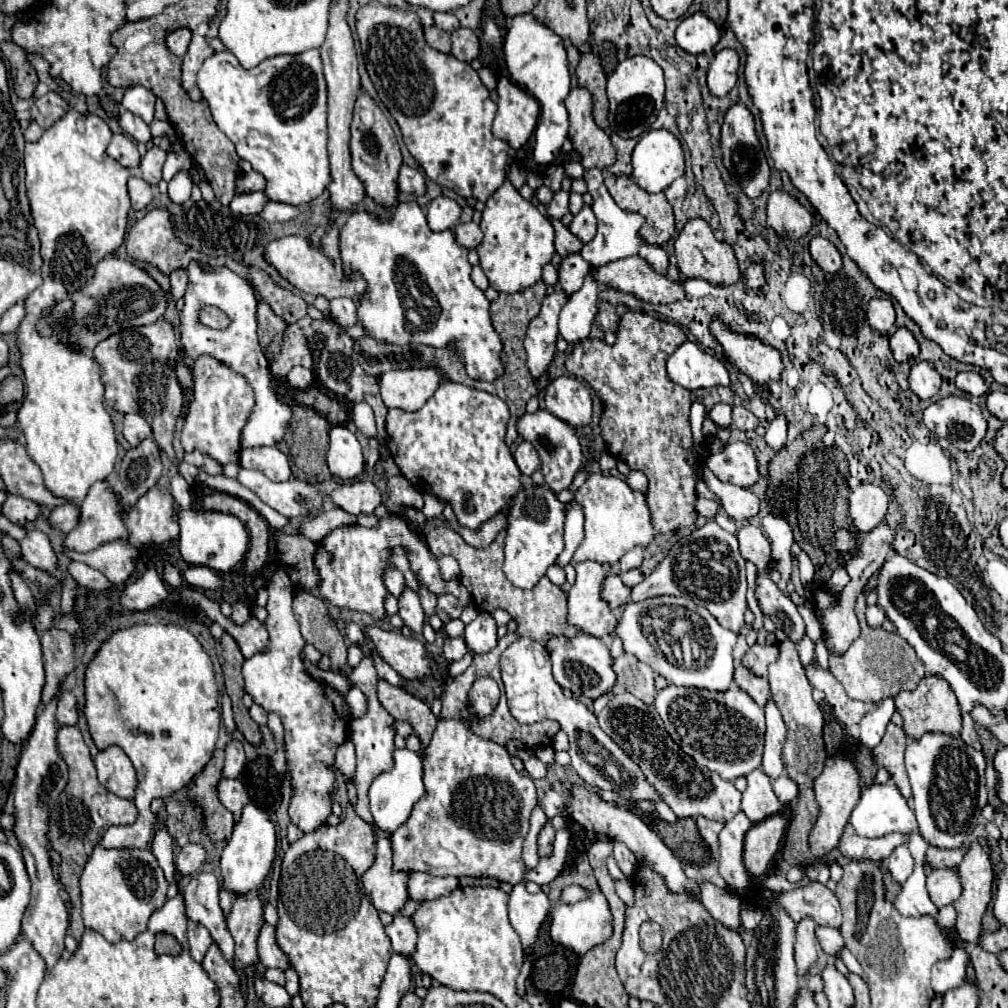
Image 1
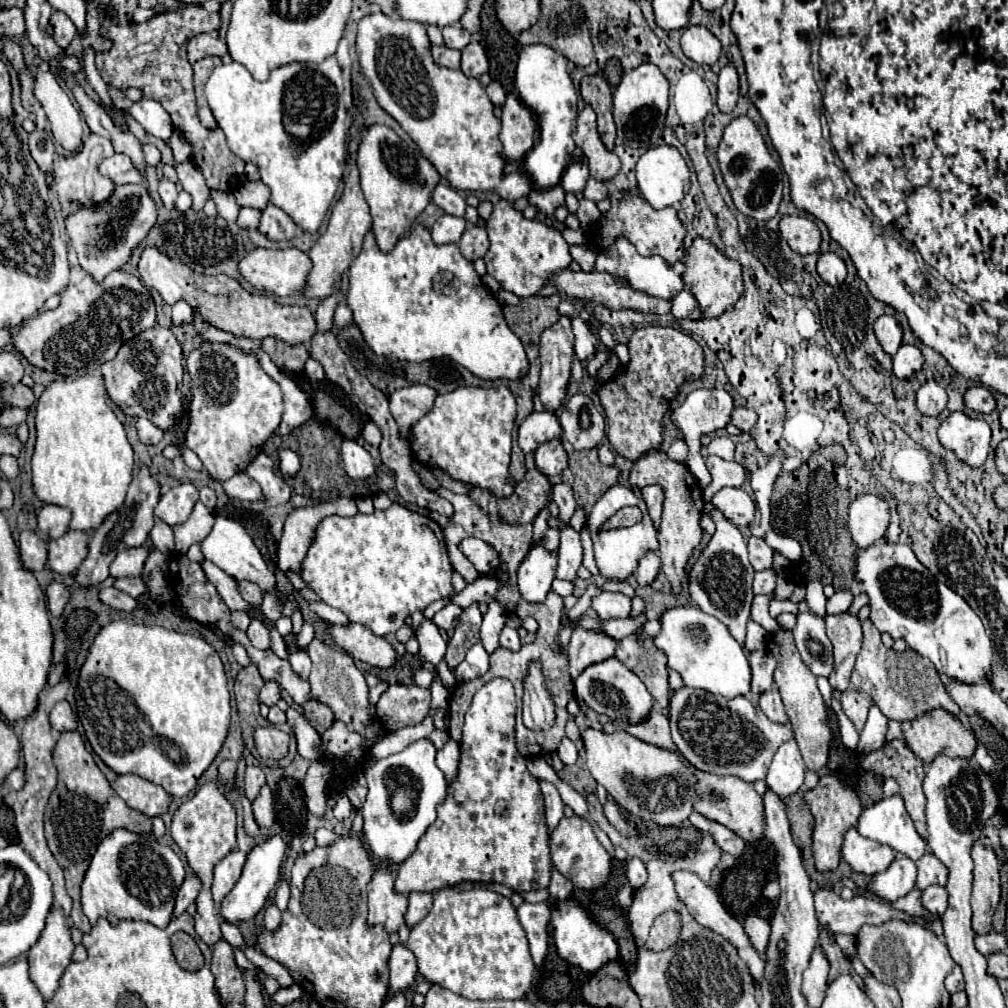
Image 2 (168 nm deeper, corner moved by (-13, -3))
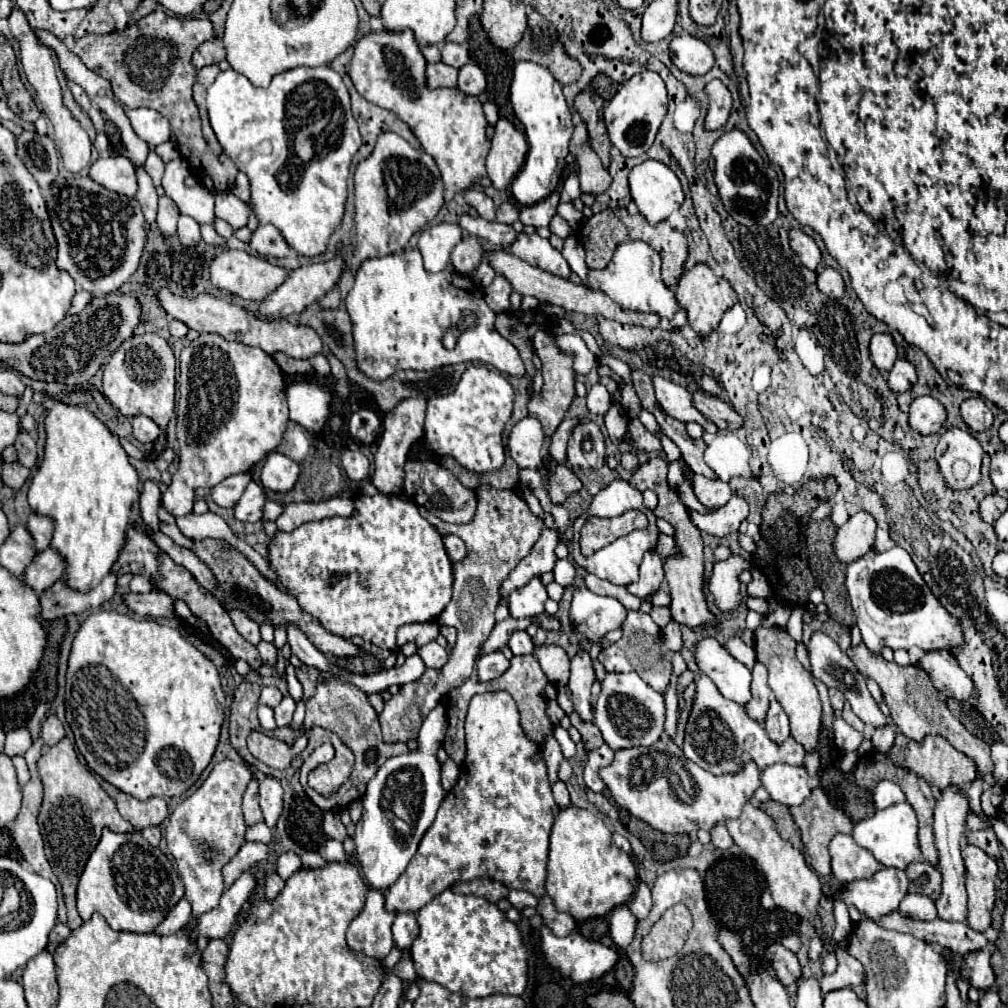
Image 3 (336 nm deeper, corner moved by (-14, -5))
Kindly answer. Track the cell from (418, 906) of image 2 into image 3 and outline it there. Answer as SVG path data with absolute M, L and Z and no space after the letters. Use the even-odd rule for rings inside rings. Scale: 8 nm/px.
M397 913L393 923L393 939L399 949L409 949L413 939L419 935L419 923L415 919L417 913Z

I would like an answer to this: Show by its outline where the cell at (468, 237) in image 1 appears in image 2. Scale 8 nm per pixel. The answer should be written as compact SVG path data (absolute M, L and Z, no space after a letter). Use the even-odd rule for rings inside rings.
M468 227L458 243L458 249L460 253L468 259L468 261L476 261L480 257L486 255L486 249L490 247L488 243L488 237L486 237L486 229L480 229L480 227Z

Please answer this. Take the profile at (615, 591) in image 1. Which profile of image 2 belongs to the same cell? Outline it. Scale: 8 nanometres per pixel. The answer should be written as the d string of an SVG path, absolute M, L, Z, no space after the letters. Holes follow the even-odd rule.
M600 593L592 599L592 611L608 621L608 619L624 619L630 615L630 599L622 593Z

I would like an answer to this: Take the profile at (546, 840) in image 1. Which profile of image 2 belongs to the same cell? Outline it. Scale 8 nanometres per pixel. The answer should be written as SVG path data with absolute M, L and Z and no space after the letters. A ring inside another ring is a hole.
M552 869L552 881L548 885L548 893L558 901L566 901L572 895L572 889L574 889L574 885L562 873Z

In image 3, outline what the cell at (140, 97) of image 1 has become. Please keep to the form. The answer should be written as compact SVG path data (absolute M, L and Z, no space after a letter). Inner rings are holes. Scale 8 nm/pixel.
M139 107L139 109L129 109L127 117L135 129L135 133L149 145L157 147L165 141L171 139L171 127L159 111L149 109L149 107Z

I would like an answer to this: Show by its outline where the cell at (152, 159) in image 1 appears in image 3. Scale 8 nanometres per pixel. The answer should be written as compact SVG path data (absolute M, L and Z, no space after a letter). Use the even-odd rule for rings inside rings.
M167 195L159 197L157 225L163 235L173 235L177 231L177 217L179 217L179 207L175 205L175 201L169 199Z

